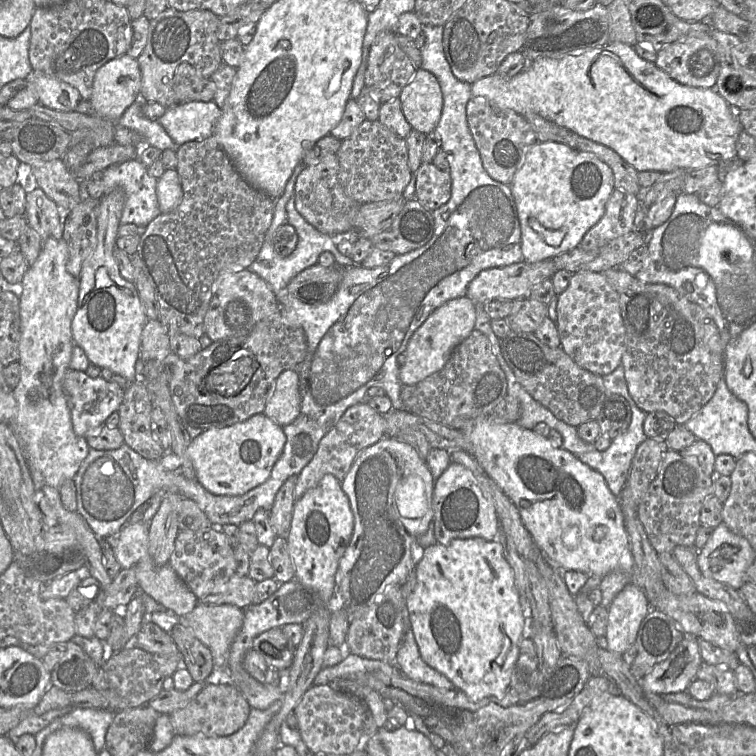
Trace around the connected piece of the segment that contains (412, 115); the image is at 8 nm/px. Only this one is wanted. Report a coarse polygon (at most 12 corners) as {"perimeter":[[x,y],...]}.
{"perimeter":[[417,69],[399,99],[412,129],[426,135],[442,115],[431,72]]}

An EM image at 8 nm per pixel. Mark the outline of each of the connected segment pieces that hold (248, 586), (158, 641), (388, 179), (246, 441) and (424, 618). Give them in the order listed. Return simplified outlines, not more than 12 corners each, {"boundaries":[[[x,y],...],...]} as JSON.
{"boundaries":[[[234,574],[221,593],[198,599],[203,605],[252,604],[254,581]],[[144,621],[131,645],[160,656],[181,655],[170,633]],[[365,119],[336,153],[360,204],[403,198],[406,139]],[[260,413],[204,430],[187,455],[215,495],[269,478],[283,428]],[[501,543],[424,549],[406,607],[422,660],[503,699],[525,618]]]}

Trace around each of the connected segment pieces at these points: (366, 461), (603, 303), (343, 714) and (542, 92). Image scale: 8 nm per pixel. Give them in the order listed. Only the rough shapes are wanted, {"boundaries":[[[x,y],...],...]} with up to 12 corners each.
{"boundaries":[[[384,437],[341,482],[354,518],[327,607],[360,617],[413,570],[434,478]],[[578,271],[557,295],[560,347],[600,376],[626,348],[618,293]],[[313,685],[293,713],[313,754],[351,754],[378,730],[362,700]],[[628,44],[471,84],[638,172],[720,166],[743,130],[713,88]]]}

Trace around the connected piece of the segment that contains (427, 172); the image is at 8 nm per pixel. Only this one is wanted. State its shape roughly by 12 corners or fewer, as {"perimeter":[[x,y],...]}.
{"perimeter":[[433,163],[416,172],[415,198],[430,211],[451,197],[450,172]]}

